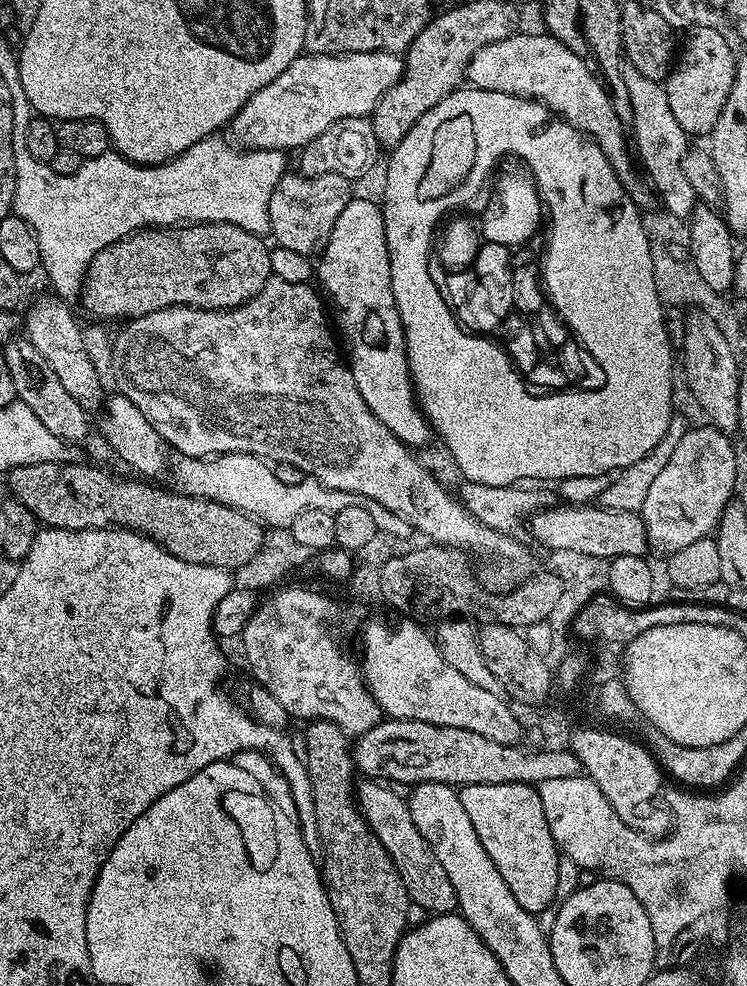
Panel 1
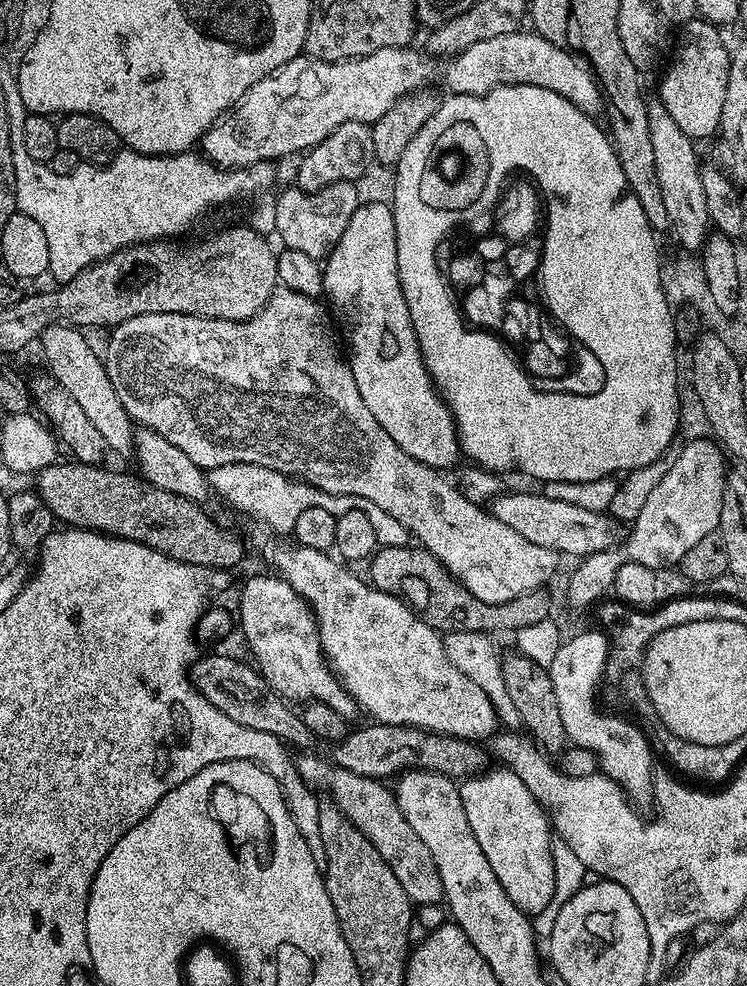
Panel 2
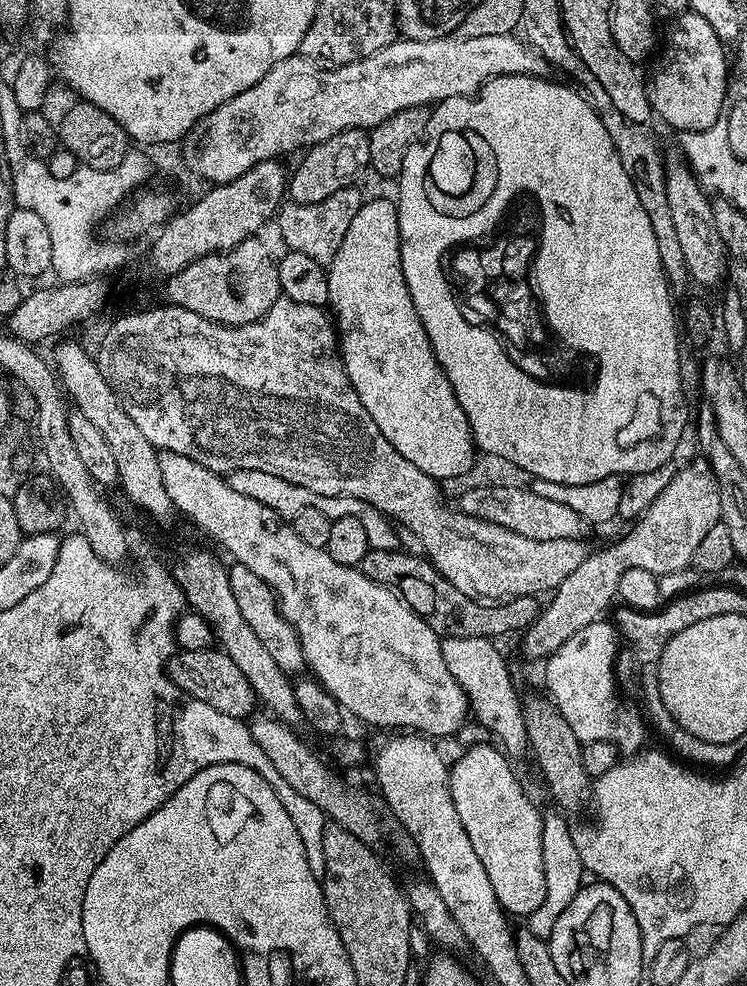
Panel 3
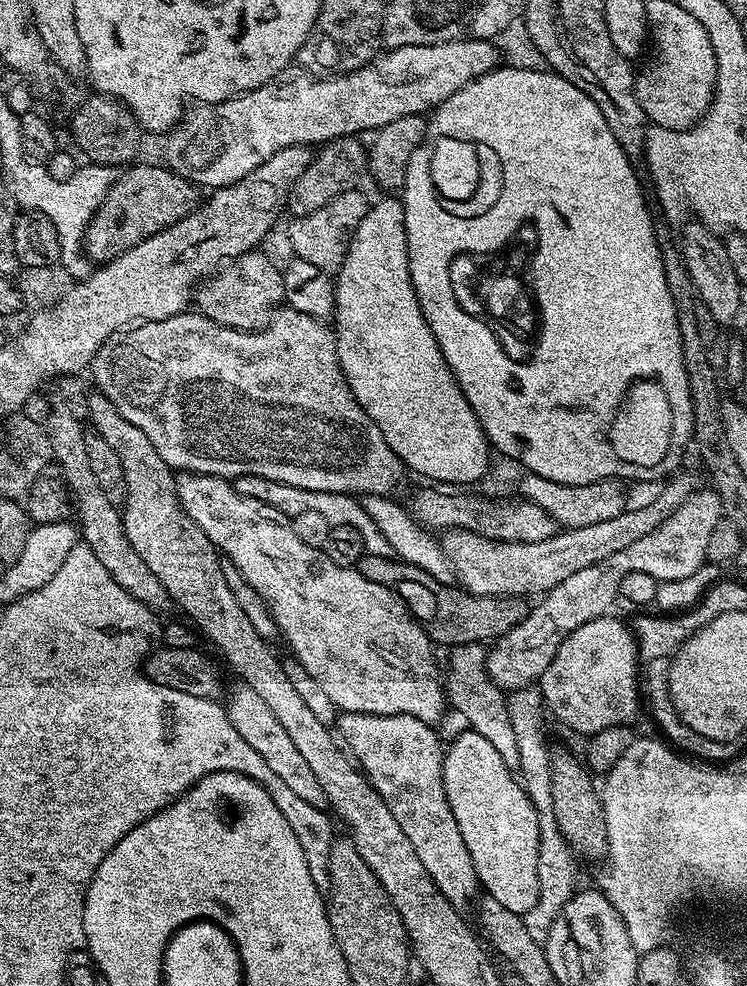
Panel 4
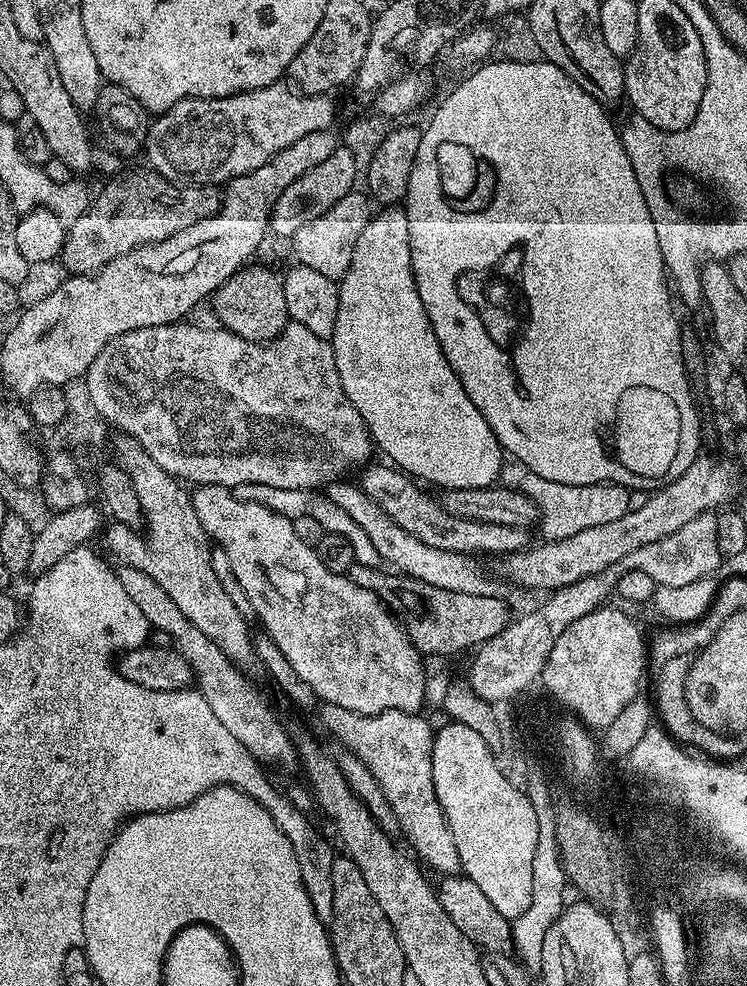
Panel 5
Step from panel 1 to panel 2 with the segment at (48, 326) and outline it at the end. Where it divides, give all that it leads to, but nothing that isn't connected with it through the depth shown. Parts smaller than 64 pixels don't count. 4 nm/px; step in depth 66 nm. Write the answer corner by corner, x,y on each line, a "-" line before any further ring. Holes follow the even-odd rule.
54,324
44,331
40,337
39,347
44,347
44,356
48,359
47,371
69,394
82,406
86,418
102,434
109,449
115,452
131,453
134,448
134,421
128,417
128,412
122,406
114,386
104,369
104,361
99,355
92,353
83,331
75,326

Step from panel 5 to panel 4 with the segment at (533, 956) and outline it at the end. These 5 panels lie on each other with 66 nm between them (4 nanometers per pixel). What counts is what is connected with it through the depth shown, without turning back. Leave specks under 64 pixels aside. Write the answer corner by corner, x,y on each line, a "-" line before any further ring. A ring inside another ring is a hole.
529,686
527,688
513,688
507,693
506,703
508,706
508,717
510,726
516,735
518,742
518,779
524,786
524,792
531,801
536,801
536,807
540,808
540,824
543,828
541,836
541,858
540,858
540,876
539,876
539,904
530,909
524,918
524,925
530,938
534,942
544,943
544,939
550,934
550,926
560,917
565,905
572,895
568,889
577,891
578,882
576,873
578,867
571,863
567,848
564,848
563,841
556,832
556,822
552,815
552,804
549,800
549,790
551,772
547,768
547,756
545,755
545,743
541,733
546,728
546,722
540,717
540,711
545,711
544,694
539,687

